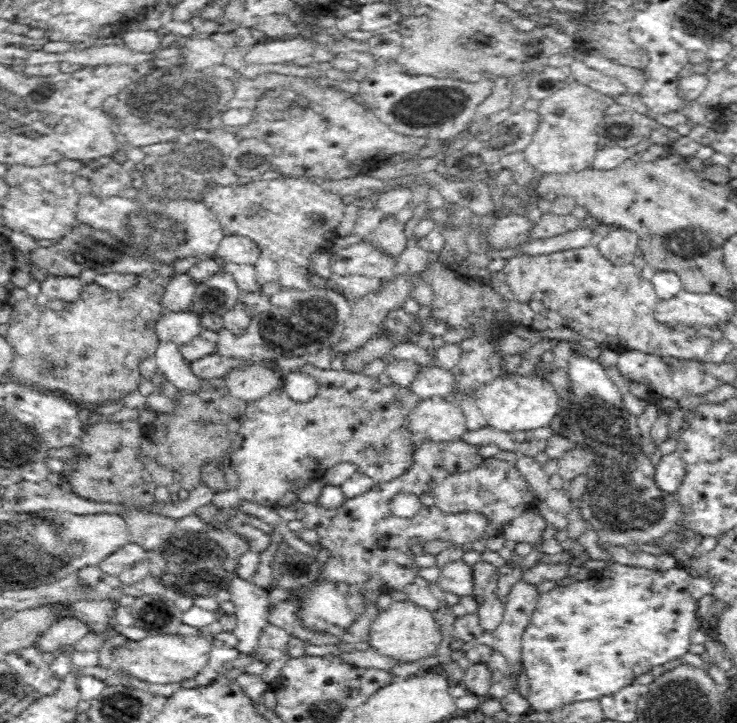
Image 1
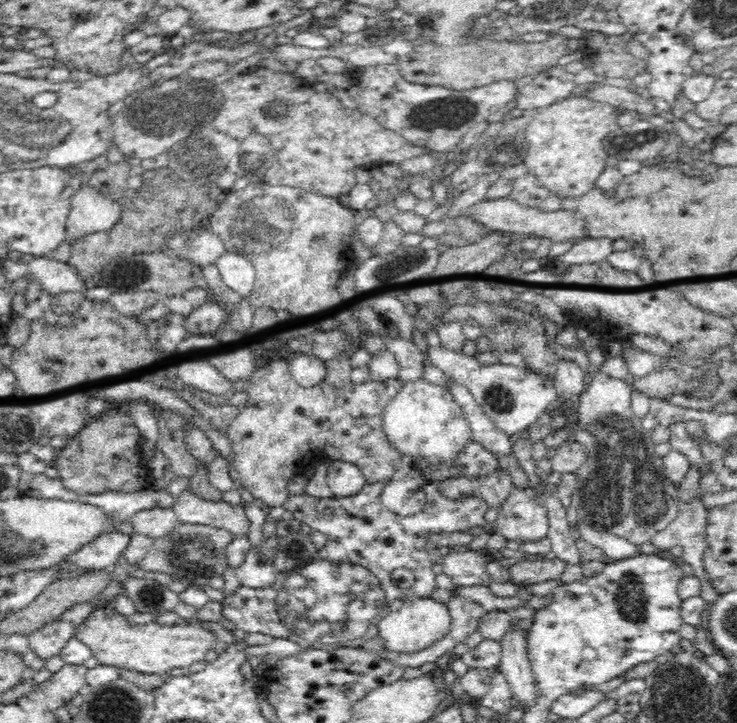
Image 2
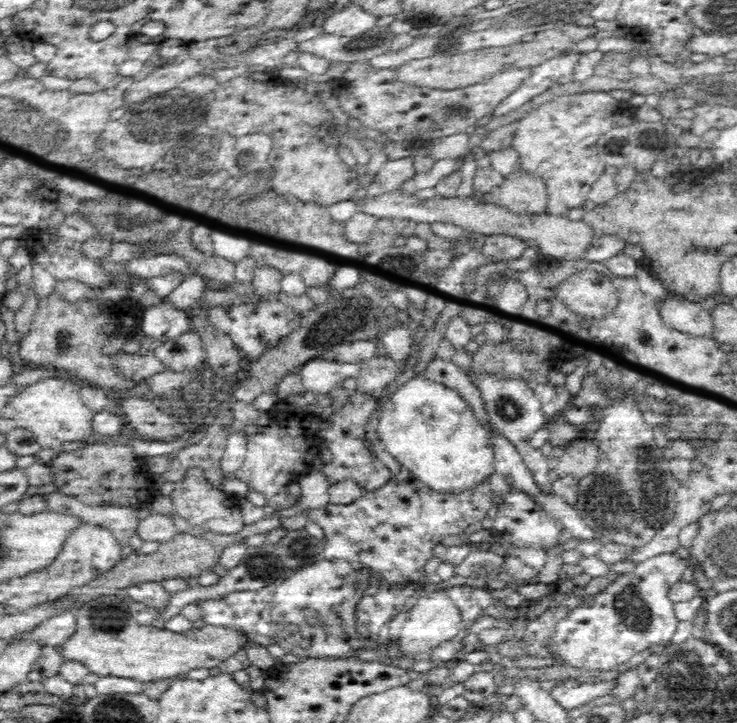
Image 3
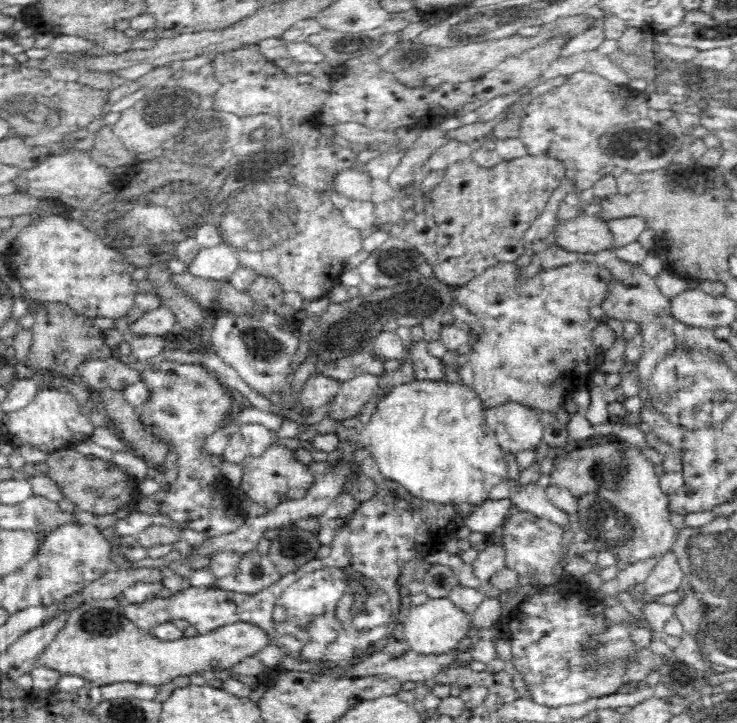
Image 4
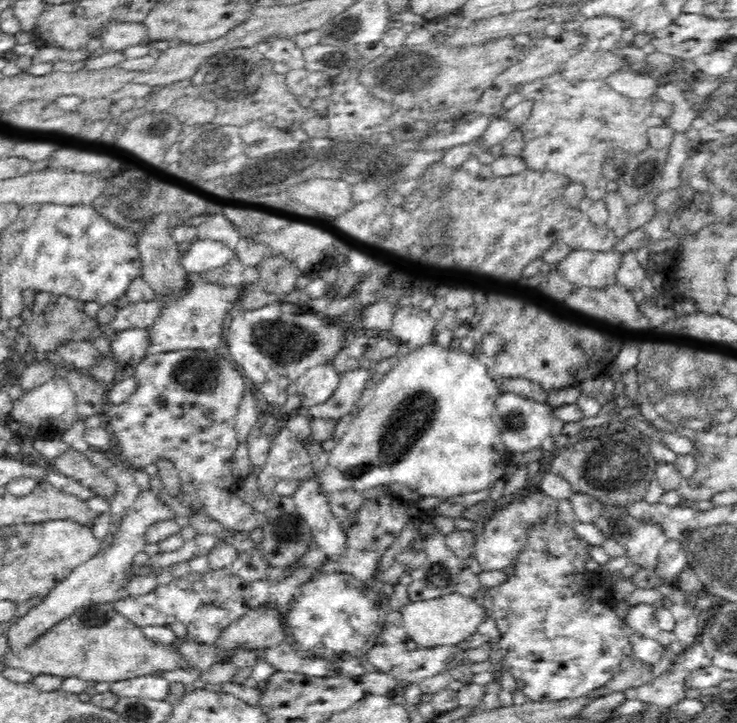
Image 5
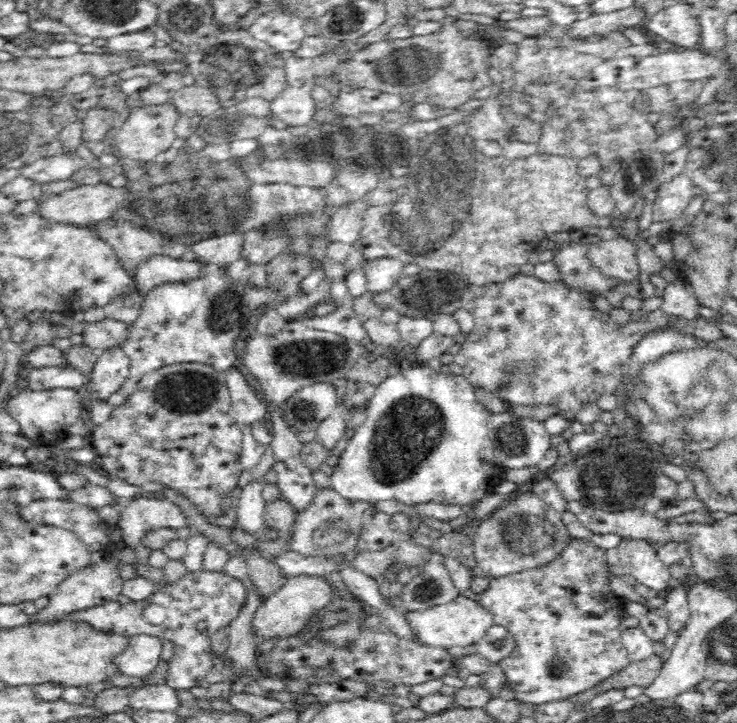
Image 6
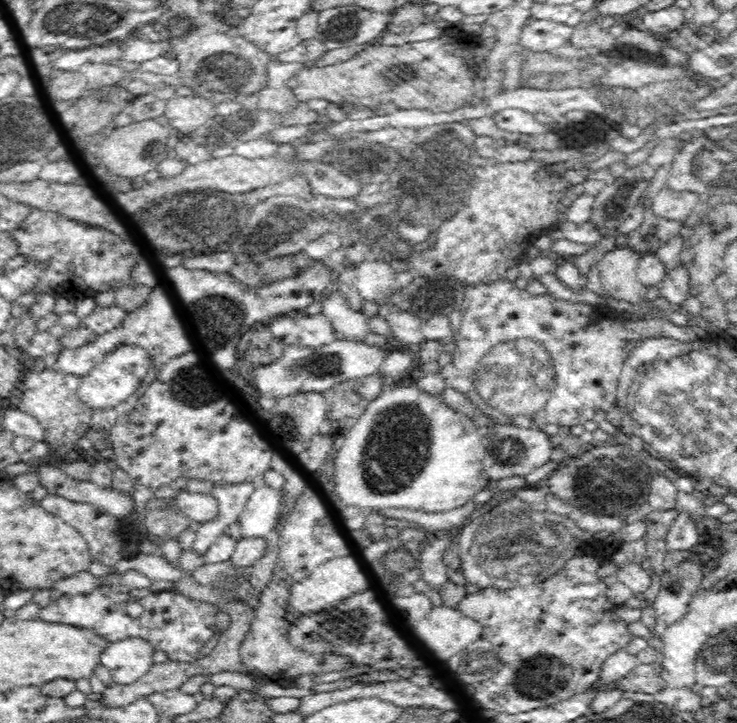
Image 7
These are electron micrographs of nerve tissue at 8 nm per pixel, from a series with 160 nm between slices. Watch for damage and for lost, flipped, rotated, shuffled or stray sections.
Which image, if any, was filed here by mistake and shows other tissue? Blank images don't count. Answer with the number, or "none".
none

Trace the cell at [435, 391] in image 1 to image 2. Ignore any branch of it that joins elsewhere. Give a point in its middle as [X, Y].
[411, 361]

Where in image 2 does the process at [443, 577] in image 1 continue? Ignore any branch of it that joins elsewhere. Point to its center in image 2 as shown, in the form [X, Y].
[465, 569]

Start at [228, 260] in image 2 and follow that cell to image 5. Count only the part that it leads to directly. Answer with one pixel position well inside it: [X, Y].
[204, 256]

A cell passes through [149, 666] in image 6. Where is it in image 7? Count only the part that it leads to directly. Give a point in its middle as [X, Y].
[129, 661]

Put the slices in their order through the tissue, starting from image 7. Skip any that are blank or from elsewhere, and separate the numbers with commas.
7, 6, 5, 4, 3, 2, 1

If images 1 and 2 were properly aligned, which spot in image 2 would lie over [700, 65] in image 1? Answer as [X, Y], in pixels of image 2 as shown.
[702, 75]

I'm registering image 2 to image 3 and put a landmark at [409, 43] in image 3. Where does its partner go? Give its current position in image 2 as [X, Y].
[413, 42]

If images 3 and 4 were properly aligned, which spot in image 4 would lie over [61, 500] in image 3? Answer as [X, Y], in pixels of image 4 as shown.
[59, 506]

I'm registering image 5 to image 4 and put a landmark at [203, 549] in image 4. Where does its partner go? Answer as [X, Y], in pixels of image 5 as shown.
[205, 542]

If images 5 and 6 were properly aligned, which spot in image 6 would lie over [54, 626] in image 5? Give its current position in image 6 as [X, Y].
[52, 631]

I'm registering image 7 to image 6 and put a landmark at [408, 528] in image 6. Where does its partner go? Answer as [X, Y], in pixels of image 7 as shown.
[391, 539]

